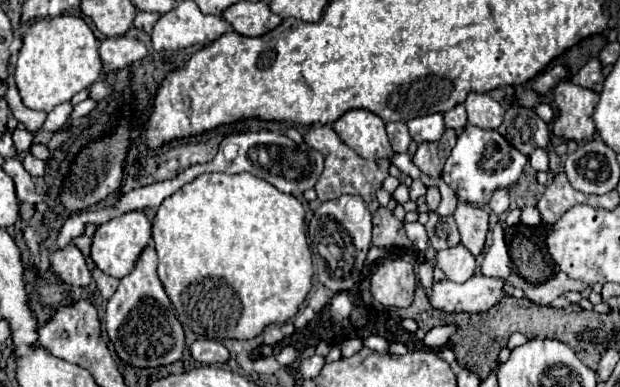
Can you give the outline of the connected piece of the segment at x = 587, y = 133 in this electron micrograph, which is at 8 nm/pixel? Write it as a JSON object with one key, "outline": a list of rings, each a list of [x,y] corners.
{"outline":[[[562,80],[554,88],[554,104],[558,116],[554,116],[552,132],[558,138],[588,142],[592,140],[596,128],[592,122],[592,112],[598,104],[598,94],[572,84],[570,80]]]}

